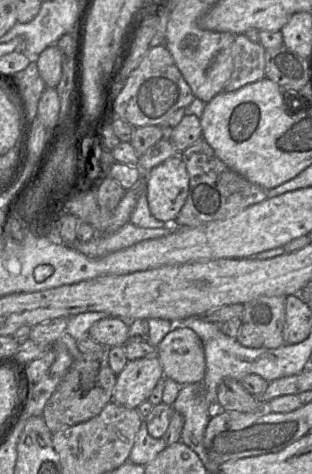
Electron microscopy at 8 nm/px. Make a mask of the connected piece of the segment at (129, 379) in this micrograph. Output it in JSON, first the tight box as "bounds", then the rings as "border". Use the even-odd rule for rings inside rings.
{"bounds":[112,356,163,408],"border":[[[157,356],[128,361],[116,376],[112,400],[127,408],[137,408],[148,400],[162,376],[163,369]]]}

